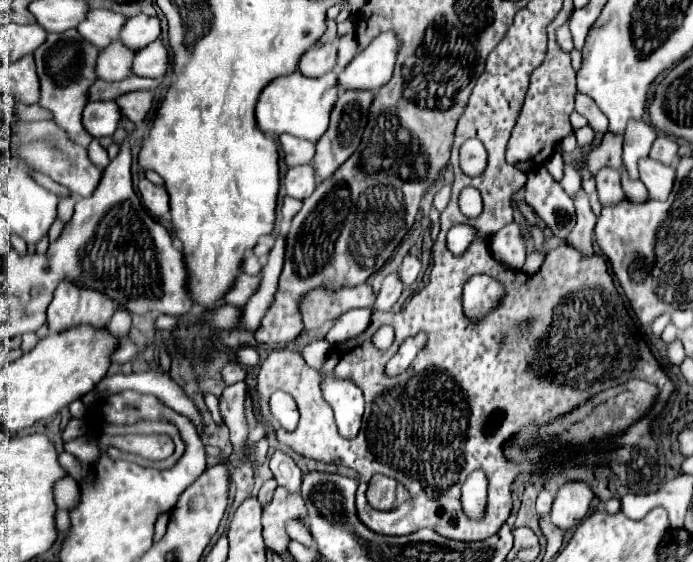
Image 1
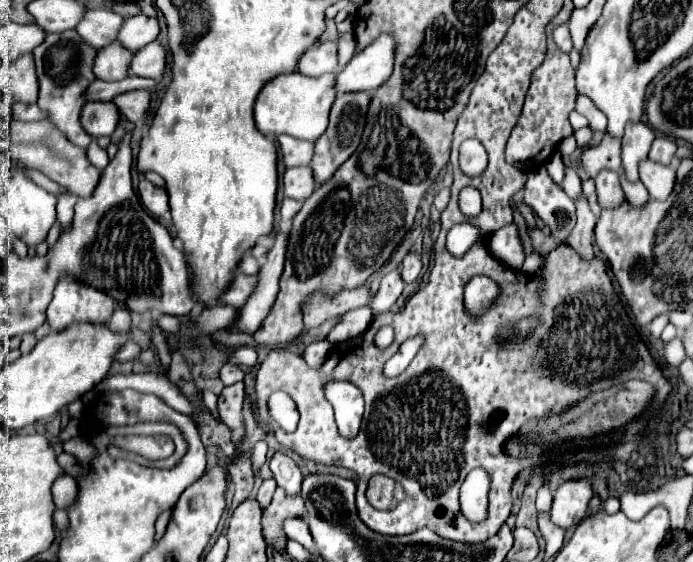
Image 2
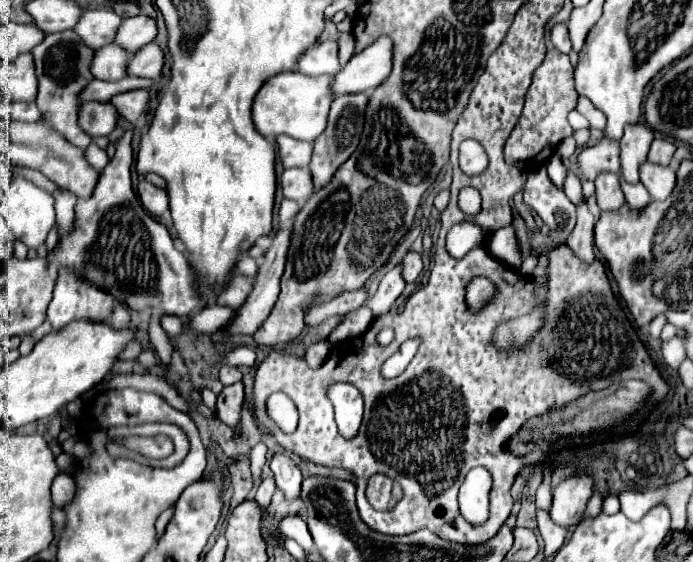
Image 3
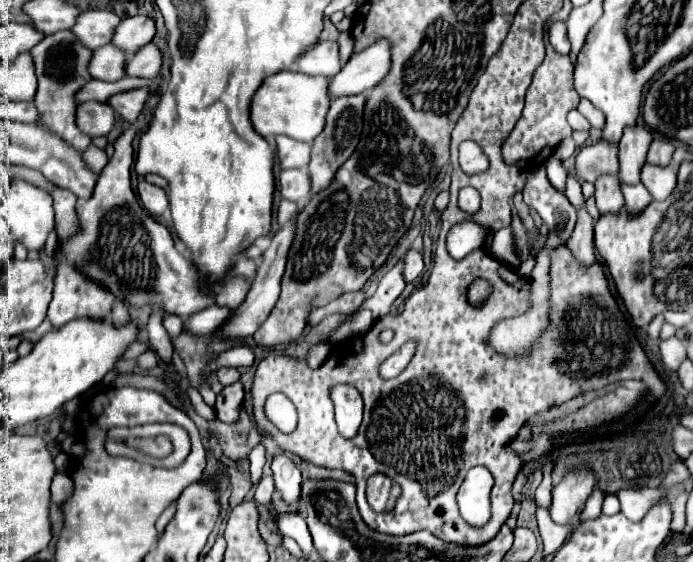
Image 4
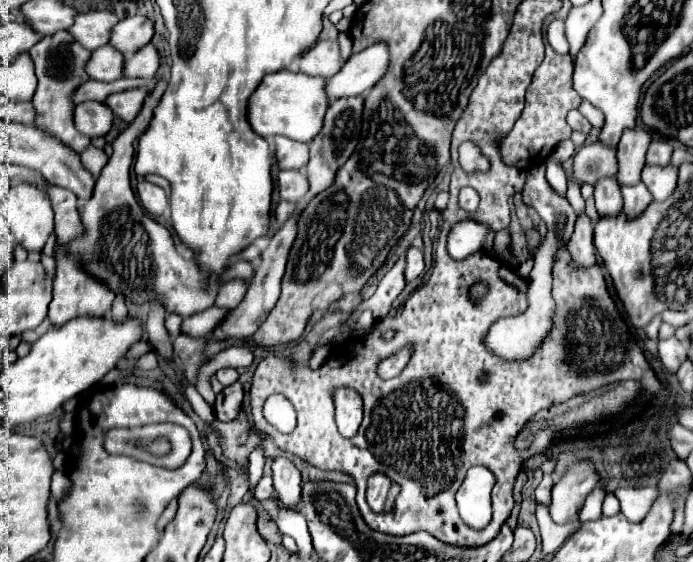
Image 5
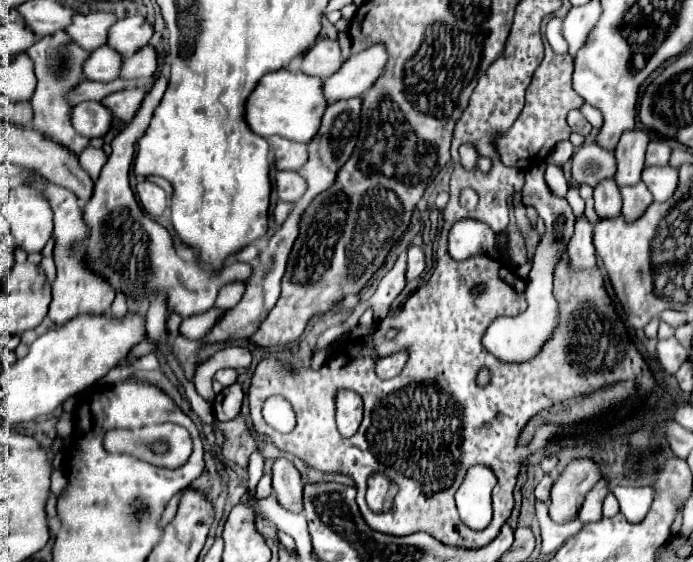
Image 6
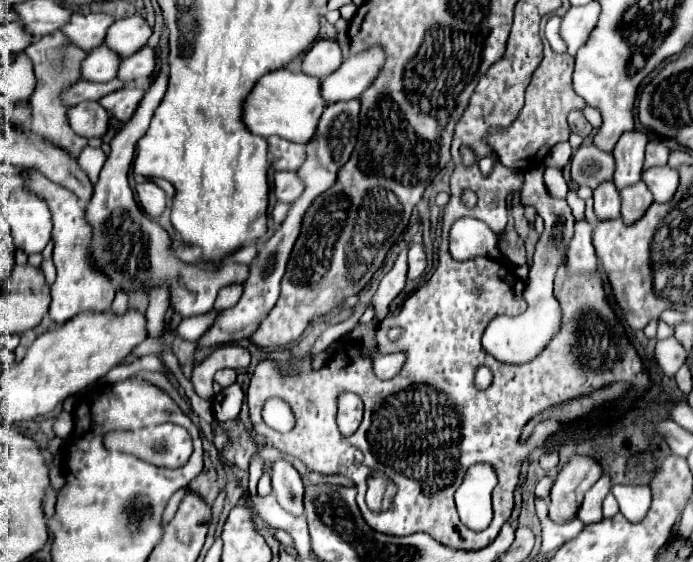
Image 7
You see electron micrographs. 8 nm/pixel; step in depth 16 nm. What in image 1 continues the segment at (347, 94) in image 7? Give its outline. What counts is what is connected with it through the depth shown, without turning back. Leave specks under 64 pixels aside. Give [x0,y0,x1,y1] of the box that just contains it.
[338,32,398,90]

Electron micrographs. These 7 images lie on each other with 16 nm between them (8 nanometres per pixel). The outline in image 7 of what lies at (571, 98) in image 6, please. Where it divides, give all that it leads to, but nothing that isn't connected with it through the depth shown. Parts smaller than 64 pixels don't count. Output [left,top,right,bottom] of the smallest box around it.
[486,44,586,170]

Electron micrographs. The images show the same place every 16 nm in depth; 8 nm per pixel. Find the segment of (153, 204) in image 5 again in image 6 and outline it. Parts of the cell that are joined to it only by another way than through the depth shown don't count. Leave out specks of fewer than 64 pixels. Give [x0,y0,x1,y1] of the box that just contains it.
[136,182,168,218]

